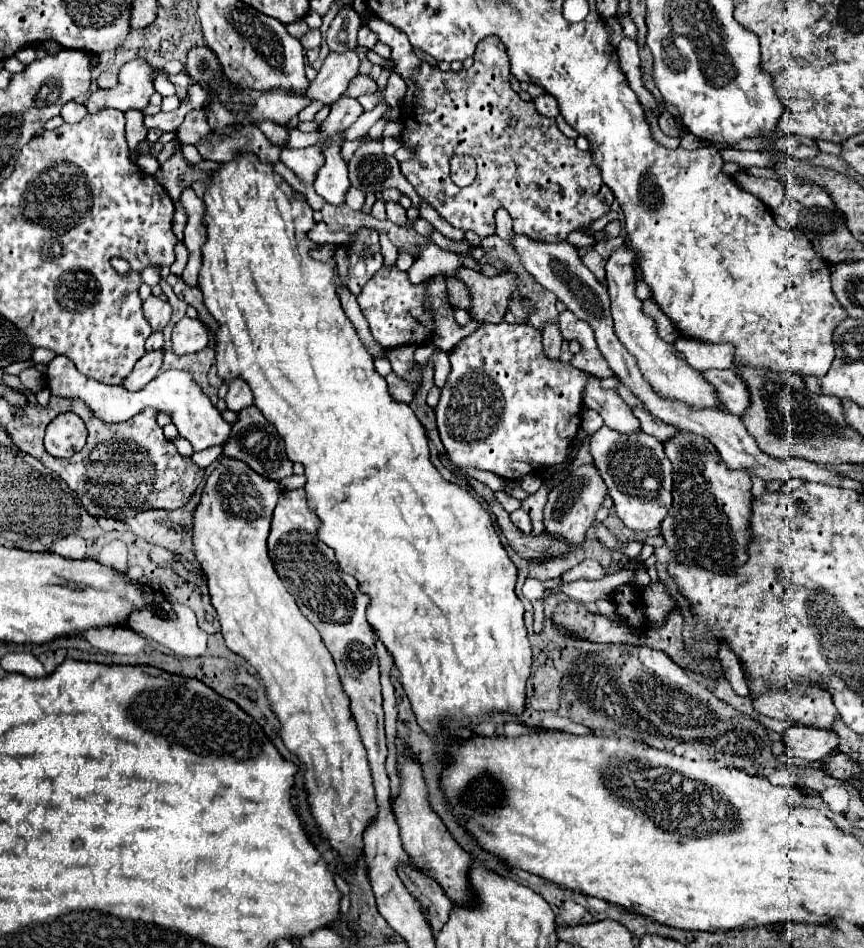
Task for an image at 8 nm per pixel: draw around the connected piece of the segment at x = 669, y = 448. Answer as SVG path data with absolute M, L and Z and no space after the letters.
M679 431L669 443L665 443L665 455L673 463L673 507L665 521L661 523L661 533L667 541L667 547L677 553L681 561L701 565L703 569L713 569L713 573L735 573L749 559L749 545L753 533L749 531L751 519L751 477L743 471L731 471L721 461L717 449L695 433Z

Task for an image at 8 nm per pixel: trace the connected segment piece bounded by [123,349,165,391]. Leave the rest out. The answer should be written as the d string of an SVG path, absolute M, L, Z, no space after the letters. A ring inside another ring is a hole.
M157 349L157 351L149 351L141 357L141 361L137 361L135 369L131 371L131 375L123 381L123 385L129 389L129 391L135 391L135 389L141 389L145 383L149 383L153 377L157 377L161 365L163 365L163 355L165 351L163 349Z

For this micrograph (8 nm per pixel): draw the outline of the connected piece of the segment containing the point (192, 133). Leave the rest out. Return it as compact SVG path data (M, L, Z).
M191 111L185 115L185 121L181 123L181 127L177 129L177 139L181 143L197 143L199 139L203 139L209 133L209 125L207 125L207 117L203 111Z

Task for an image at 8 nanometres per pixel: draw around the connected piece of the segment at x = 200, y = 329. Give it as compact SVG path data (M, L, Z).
M183 317L173 329L173 351L177 355L197 353L209 345L209 329L199 319Z

